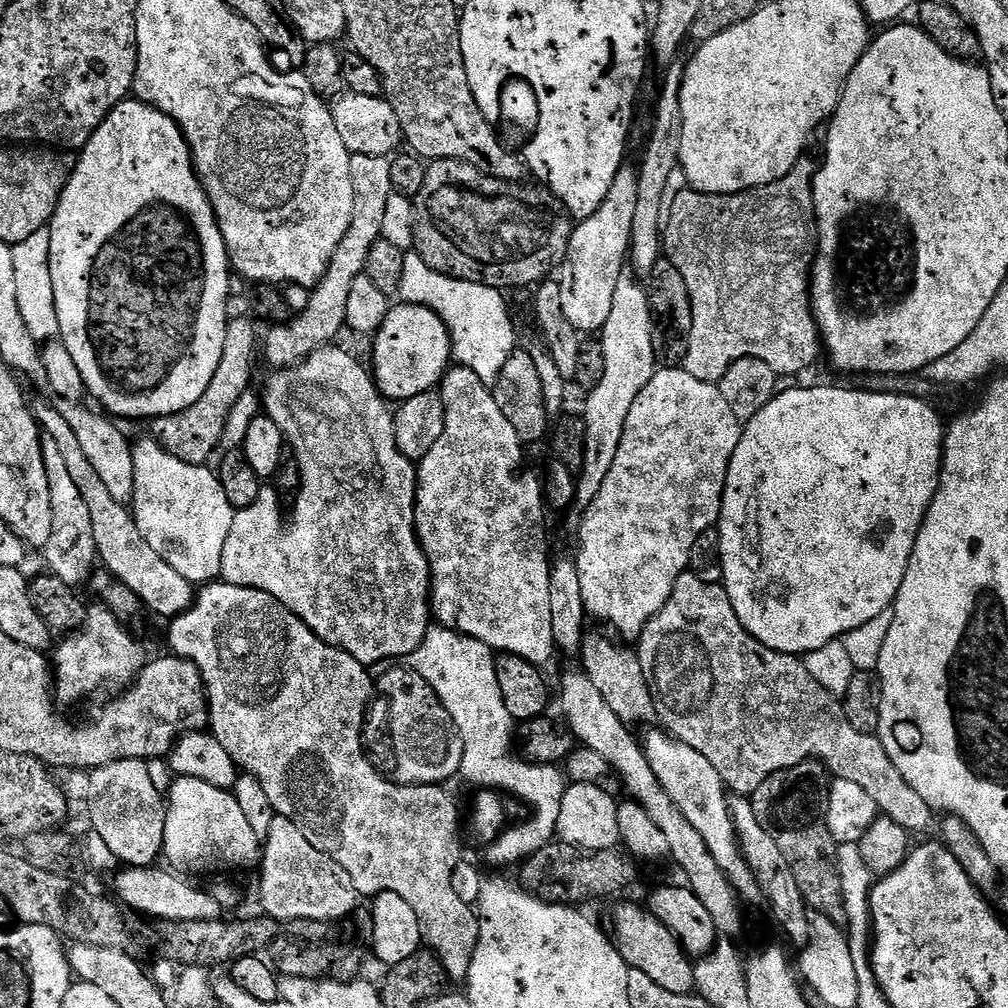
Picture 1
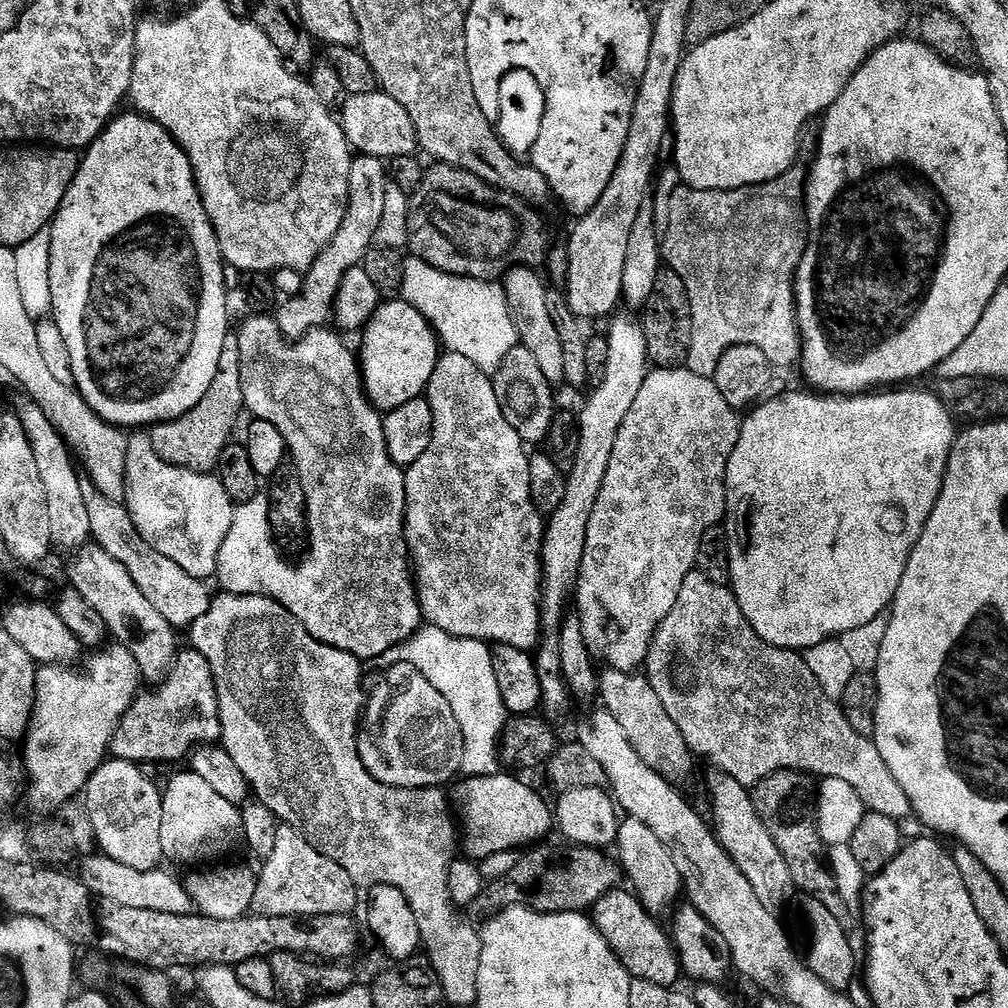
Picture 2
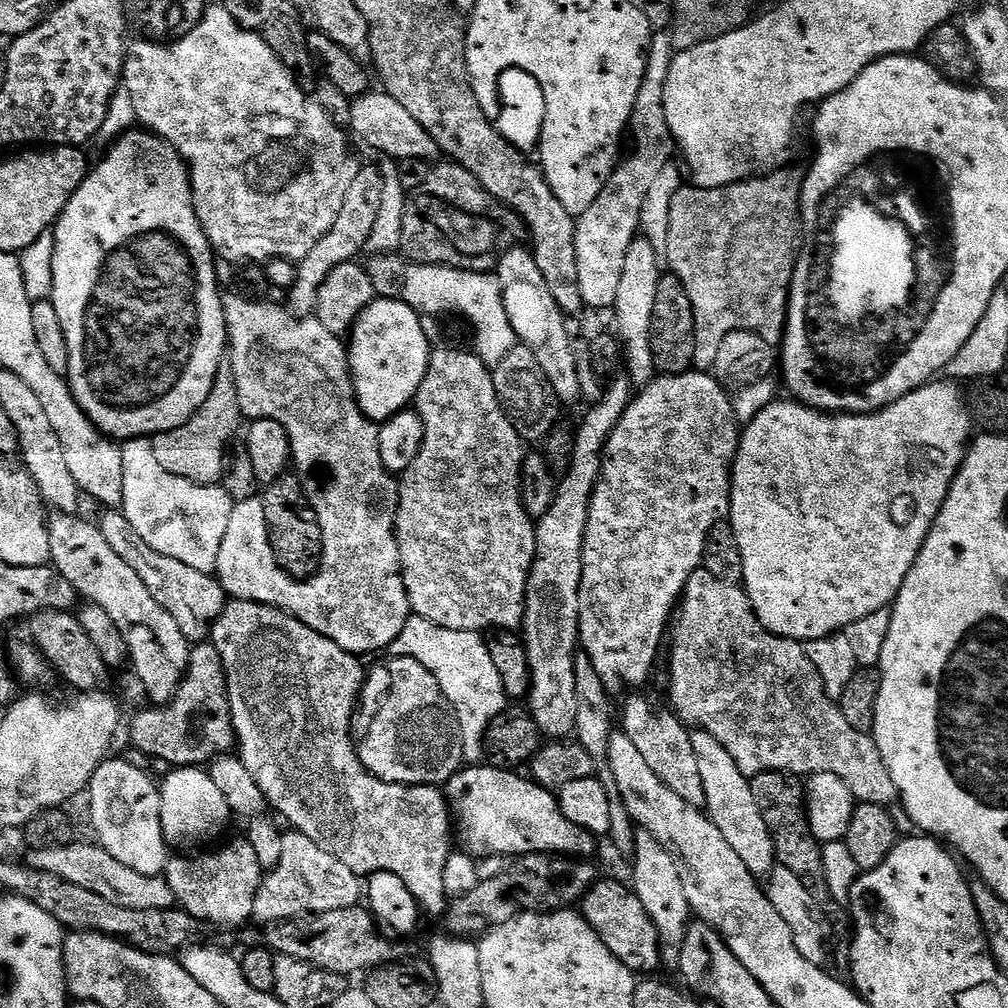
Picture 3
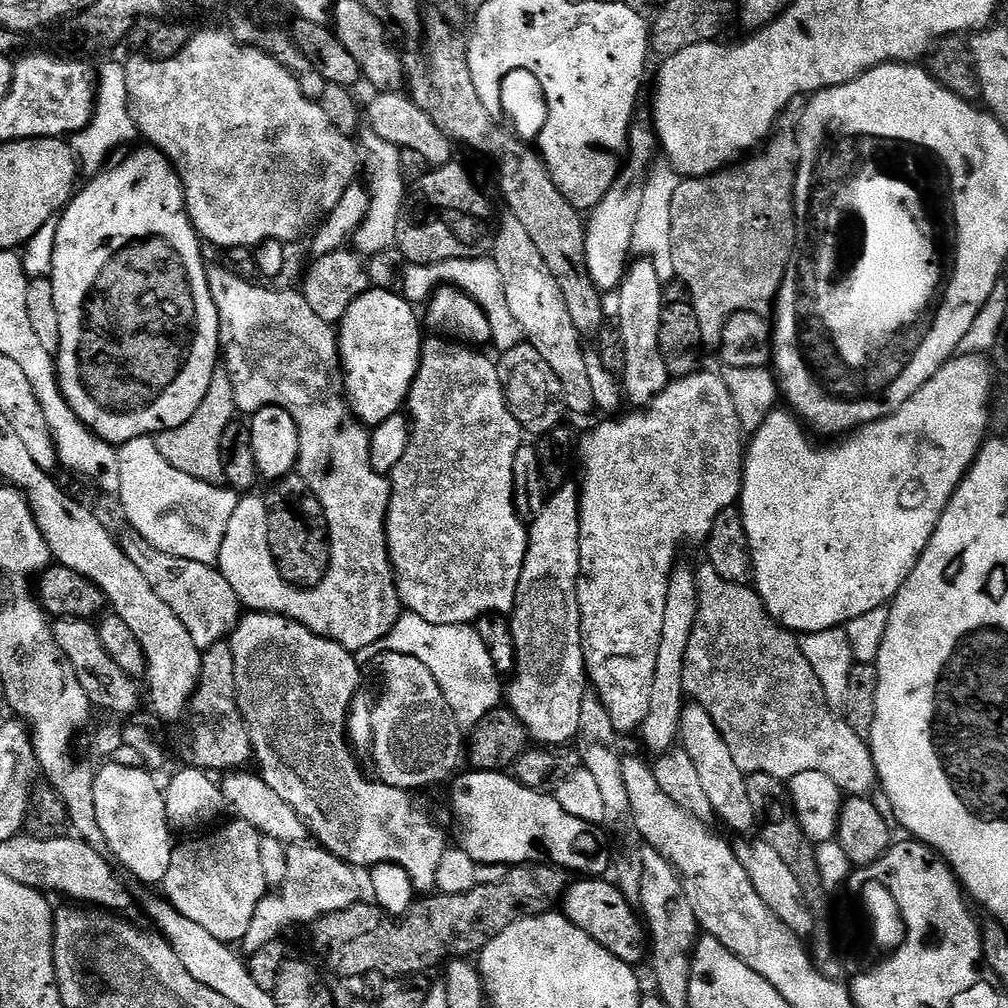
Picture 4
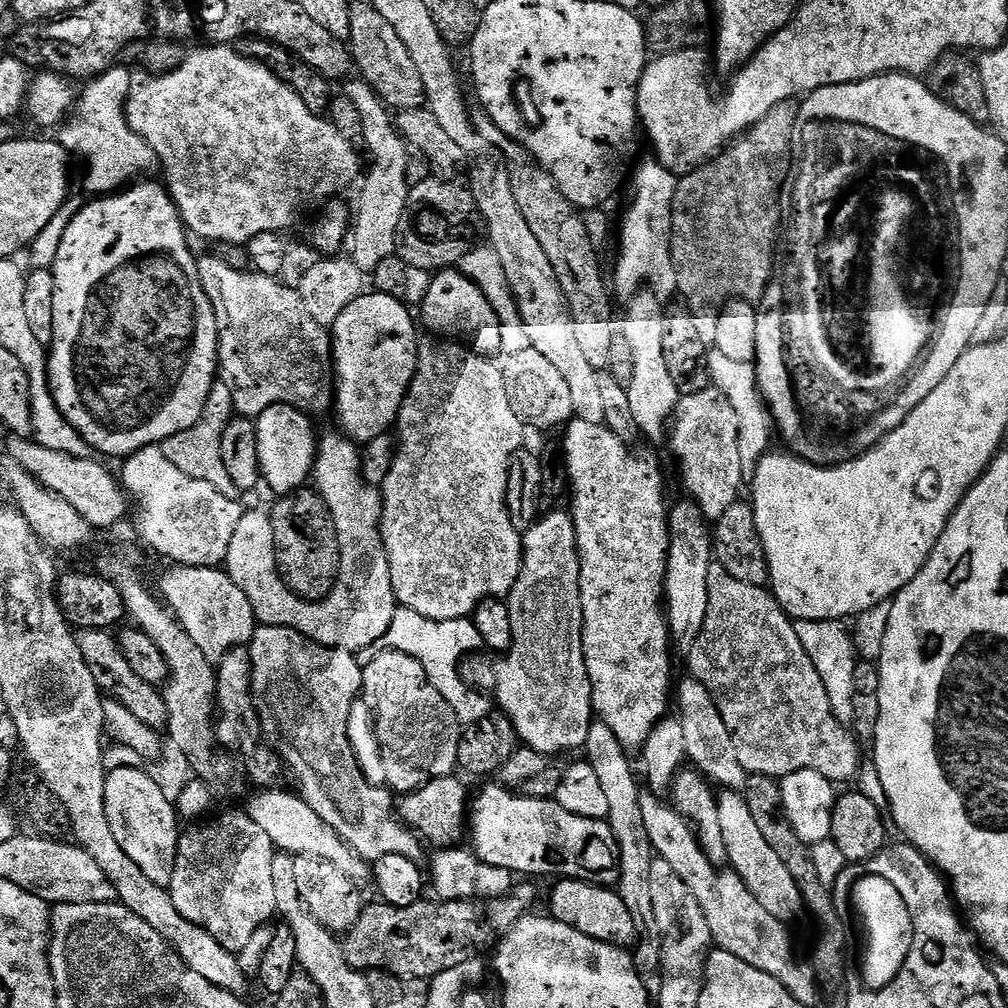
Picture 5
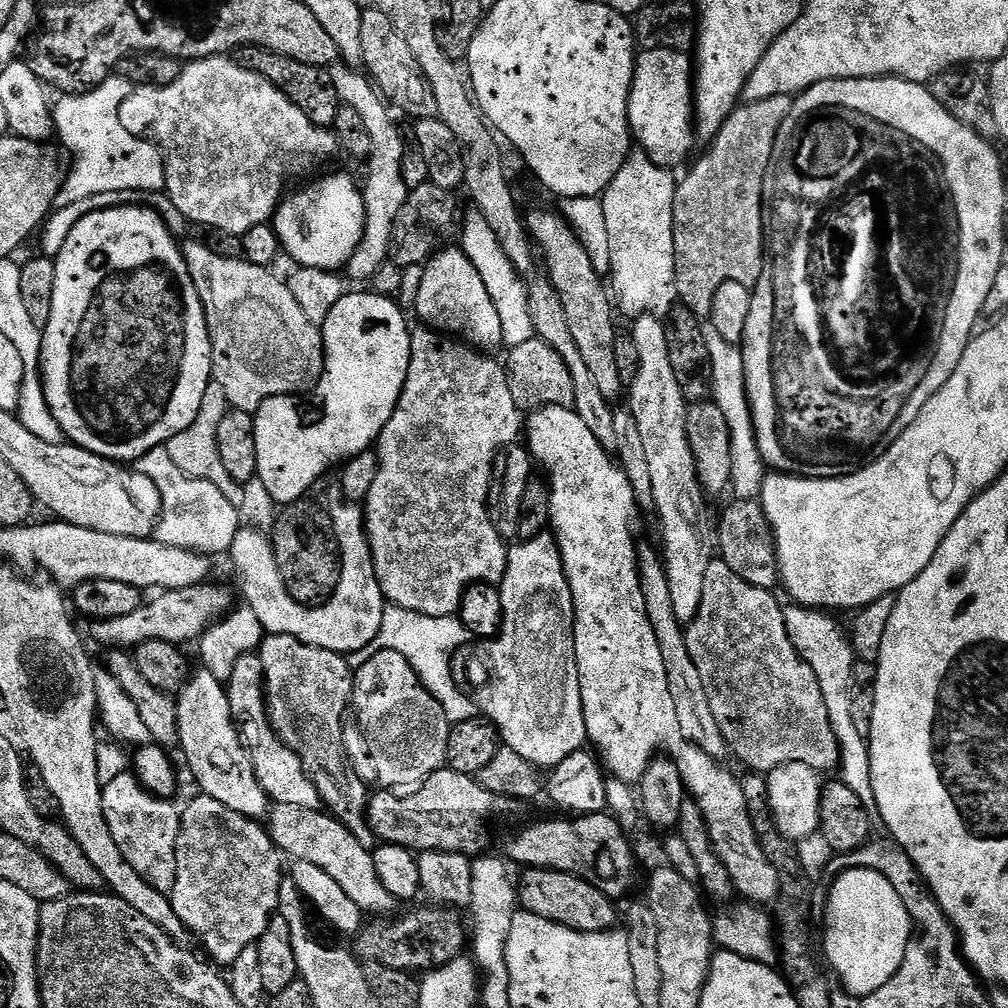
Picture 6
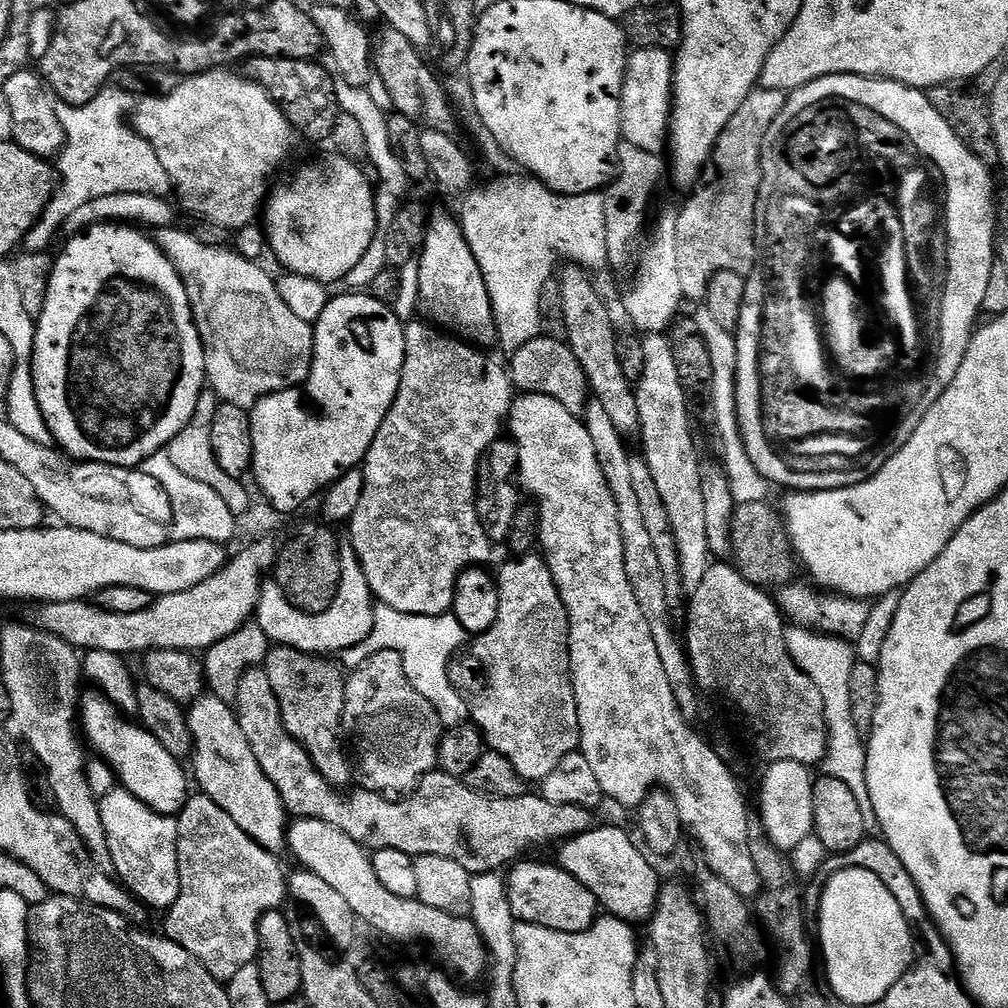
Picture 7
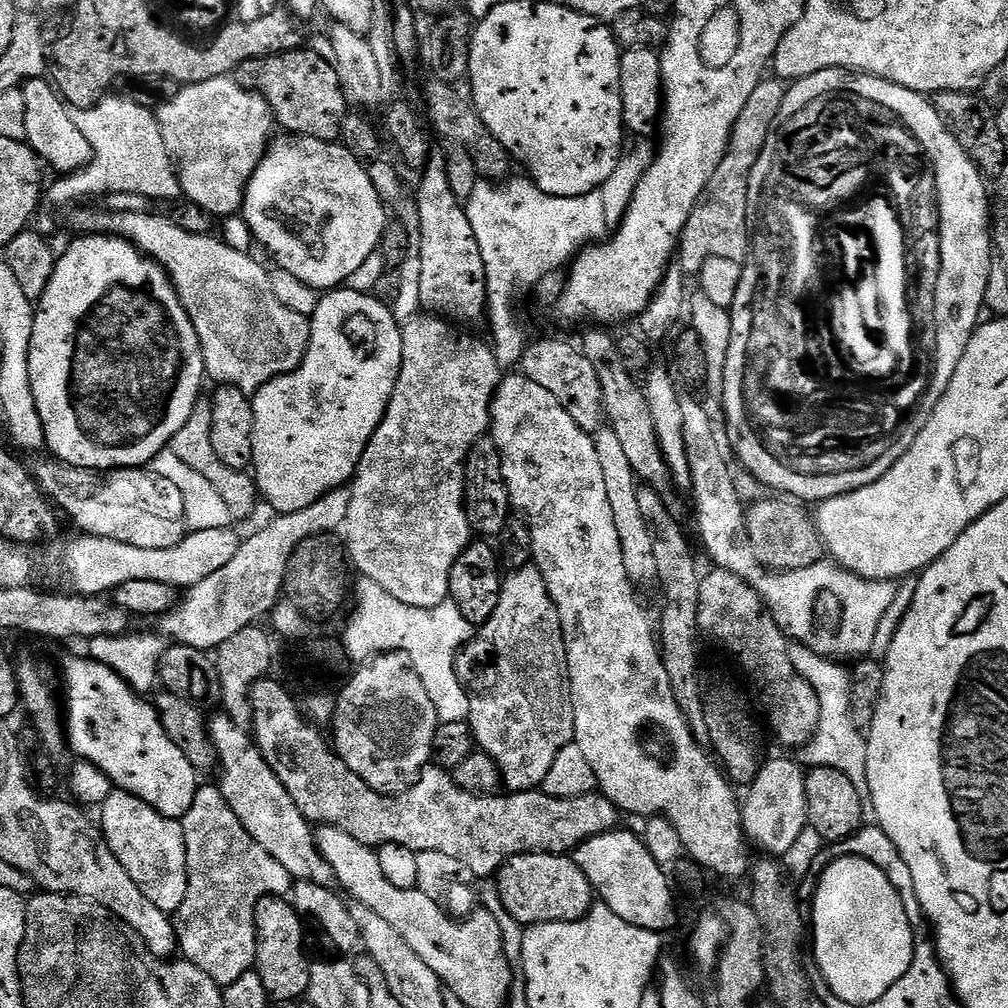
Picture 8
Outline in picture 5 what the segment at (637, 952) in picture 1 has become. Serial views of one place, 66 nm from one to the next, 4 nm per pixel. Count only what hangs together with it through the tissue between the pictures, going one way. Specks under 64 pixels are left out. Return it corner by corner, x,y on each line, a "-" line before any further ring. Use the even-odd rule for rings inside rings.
557,879
548,896
548,908
552,919
578,930
578,934
586,934
586,938
594,938
598,942
606,942
610,946
631,949
636,943
633,917
622,902
616,890
603,884
591,884
585,880

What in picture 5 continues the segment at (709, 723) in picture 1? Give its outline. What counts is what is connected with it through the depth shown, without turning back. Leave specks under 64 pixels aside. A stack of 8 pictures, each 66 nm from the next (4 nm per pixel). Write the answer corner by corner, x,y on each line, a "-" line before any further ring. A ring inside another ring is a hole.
715,562
710,566
710,578
708,579
708,589
710,590
710,602
706,609
706,622
702,626
702,634
694,642
694,646
686,653
688,660
687,671
702,686
710,692
710,698
714,700
714,706
718,706
718,714
722,714
722,722
726,722
726,730
730,730
730,742
734,742
734,751
738,754
738,762
742,762
745,772
754,776
775,776
783,778
794,774
798,770
818,770
827,780
839,782
839,780
857,779
862,757
860,757
861,745
855,735
845,725
834,718
834,710
830,706
830,697
826,694
826,686
822,686
822,677
818,675
818,670
814,670
814,662
802,650
802,642
798,642
795,623
780,609
767,587
749,586
747,582
738,582
738,578
731,576
728,571

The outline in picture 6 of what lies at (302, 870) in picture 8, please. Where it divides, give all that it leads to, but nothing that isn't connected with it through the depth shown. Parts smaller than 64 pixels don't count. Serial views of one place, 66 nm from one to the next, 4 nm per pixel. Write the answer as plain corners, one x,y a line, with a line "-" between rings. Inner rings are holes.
203,670
193,671
189,675
187,684
180,689
175,697
176,717
178,718
178,752
184,755
184,760
188,763
188,768
192,771
192,776
196,779
196,784
201,793
218,802
222,806
230,806
238,814
257,822
263,821
269,815
270,801
262,786
258,782
258,774
254,770
252,756
248,753
248,746
244,743
239,728
232,718
230,710
230,698
227,687
214,674

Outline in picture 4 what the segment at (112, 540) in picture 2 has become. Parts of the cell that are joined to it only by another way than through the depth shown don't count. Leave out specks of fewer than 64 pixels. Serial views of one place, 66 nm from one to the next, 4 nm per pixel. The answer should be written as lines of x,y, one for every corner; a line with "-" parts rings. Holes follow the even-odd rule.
125,530
119,533
120,549
142,570
146,582
150,582
154,594
178,614
182,626
190,630
190,638
194,638
194,646
200,649
209,648
221,643
225,638
231,637
236,624
242,615
242,605
238,594
234,594
234,588
230,582
213,565
202,562
190,562
186,558
174,558
174,554
162,554
142,534

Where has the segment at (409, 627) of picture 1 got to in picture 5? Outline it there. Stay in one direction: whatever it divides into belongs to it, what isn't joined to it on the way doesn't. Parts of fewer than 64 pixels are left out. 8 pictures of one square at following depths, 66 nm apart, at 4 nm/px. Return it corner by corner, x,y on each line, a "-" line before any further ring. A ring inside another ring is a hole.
205,254
201,255
196,261
196,279
200,281
202,290
206,294
206,298
210,298
212,309
216,315
216,326
218,328
218,350
216,351
216,359
218,361
218,376
226,382
226,386
230,386
230,394
234,394
234,406
239,415
249,418
259,418
271,404
288,404
292,408
299,408
302,412
309,414
317,414
316,412
324,412
333,407
334,396
330,389
334,384
334,361
332,358
332,337
329,329
321,326
318,322
314,322
314,318
310,318
310,313
306,311
306,306
302,302
299,291
295,287
287,288
275,276
264,276
255,270
242,271
232,270
225,263
220,261
218,257
-
337,434
337,436
321,435
319,437
316,450
316,466
312,469
310,480
314,485
315,491
319,492
321,498
324,499
326,506
330,510
332,521
334,522
334,530
336,531
336,537
338,538
338,546
340,547
340,573
336,575
336,585
332,587
332,592
329,596
324,597
324,599
319,600
316,603
308,603
307,601
300,599
300,597
296,596
293,592
288,591
286,585
282,583
273,582
273,584
268,584
268,570
270,574
270,524
266,519
265,513
263,516
260,512
245,511
243,515
241,515
238,527
234,529
234,538
230,538
230,550
228,551
228,559
226,561
228,577
236,583
238,590
242,590
242,594
246,594
246,598
250,598
250,606
254,610
256,619
261,625
293,628
294,631
300,632
303,636
310,638
316,644
325,644
328,648
341,648
342,650
346,650
353,654
362,651
363,648
372,648
373,646
376,646
376,644
379,645
381,641
383,641
386,630
390,630
390,622
394,618
394,614
398,607
394,588
390,582
390,566
388,565
388,559
386,558
386,550
380,541
380,494
373,485
364,482
364,476
360,473
361,455
361,449
357,447
349,437
343,434

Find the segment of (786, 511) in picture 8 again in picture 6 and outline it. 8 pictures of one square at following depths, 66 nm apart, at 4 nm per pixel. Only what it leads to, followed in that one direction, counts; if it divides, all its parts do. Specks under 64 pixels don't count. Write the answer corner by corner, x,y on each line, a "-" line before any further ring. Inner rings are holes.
733,499
732,505
718,516
718,556
742,578
742,582
750,582
750,586
775,589
778,584
776,571
776,539
772,536
772,528
764,507
757,500

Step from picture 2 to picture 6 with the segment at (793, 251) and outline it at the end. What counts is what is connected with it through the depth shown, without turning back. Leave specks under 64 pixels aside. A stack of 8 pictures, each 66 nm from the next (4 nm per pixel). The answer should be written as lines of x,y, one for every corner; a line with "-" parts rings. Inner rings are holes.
775,96
741,103
726,118
722,130
707,145
708,153
677,183
674,194
674,254
679,303
695,316
711,317
714,294
722,282
754,286
764,270
764,189
770,179
780,127
790,114
792,96

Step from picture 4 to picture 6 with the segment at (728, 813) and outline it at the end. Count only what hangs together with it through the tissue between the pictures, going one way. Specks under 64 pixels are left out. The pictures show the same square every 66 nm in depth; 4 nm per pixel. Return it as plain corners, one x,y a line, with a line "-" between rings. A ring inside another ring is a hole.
639,545
636,561
640,571
642,596
646,598
646,610
650,614
650,624
654,626
654,638
658,638
658,650
662,650
662,663
666,666
666,682
670,682
670,695
674,701
674,710
678,714
680,732
691,744
697,744
707,756
724,758
729,755
728,743
718,726
718,718
714,718
714,710
710,710
710,698
706,694
706,686
702,677
694,667
694,658
690,658
690,650
686,647
684,637
685,625
674,618
674,605
670,599
670,586
666,578
664,561
661,553
650,545

